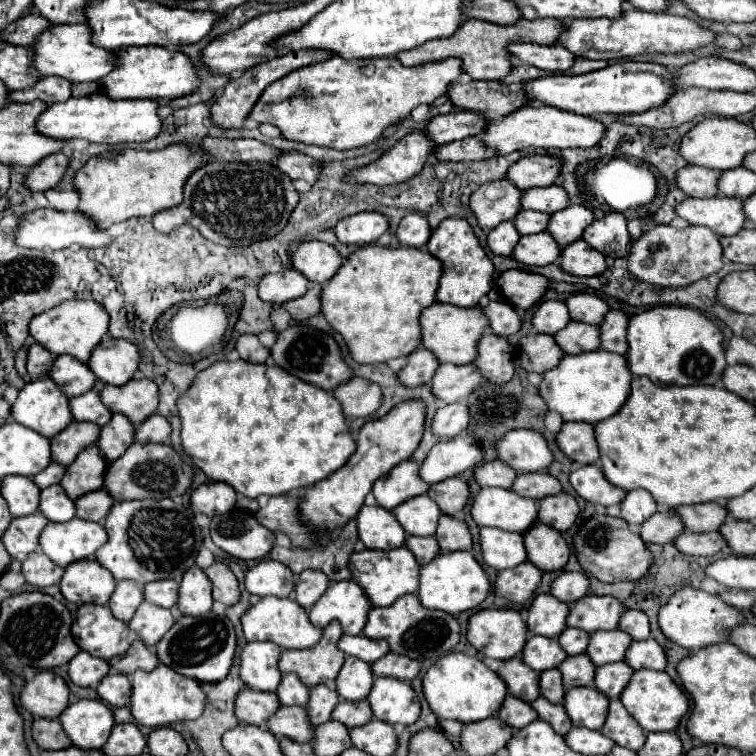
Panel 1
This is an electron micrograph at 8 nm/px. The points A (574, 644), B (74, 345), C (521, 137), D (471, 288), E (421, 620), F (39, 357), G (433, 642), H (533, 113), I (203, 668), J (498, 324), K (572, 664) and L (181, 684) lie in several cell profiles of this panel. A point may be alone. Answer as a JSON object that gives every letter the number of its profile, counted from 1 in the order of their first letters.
{"A":1,"B":2,"C":3,"D":4,"E":5,"F":6,"G":5,"H":3,"I":7,"J":8,"K":9,"L":10}

